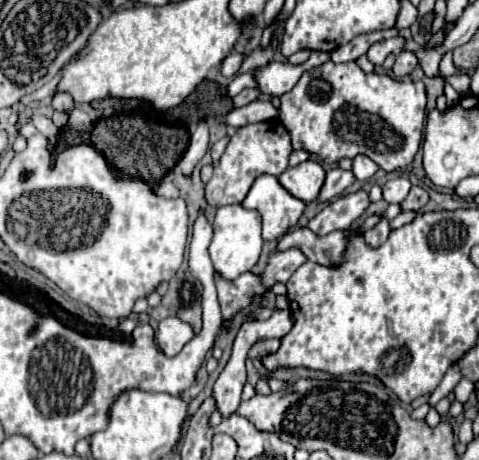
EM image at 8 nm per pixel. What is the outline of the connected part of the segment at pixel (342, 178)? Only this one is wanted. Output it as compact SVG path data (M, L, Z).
M339 167L327 171L327 179L325 179L325 185L319 193L319 201L329 201L333 197L339 197L353 181L355 181L353 171L343 171Z

